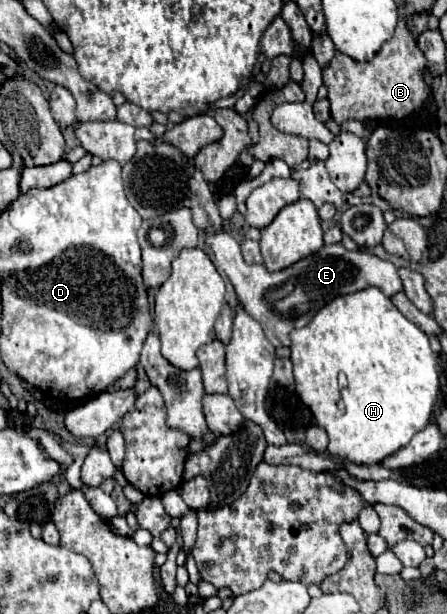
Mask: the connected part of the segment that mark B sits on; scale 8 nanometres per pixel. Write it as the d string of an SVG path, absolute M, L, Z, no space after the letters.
M399 18L397 22L393 38L387 40L377 52L377 56L369 62L357 62L337 50L329 66L323 68L323 84L329 90L331 118L337 124L343 124L347 120L369 122L387 118L407 118L423 106L431 92L423 78L425 66L427 58L417 48L417 40L413 38L413 34L409 34L409 28L405 26L403 18Z

